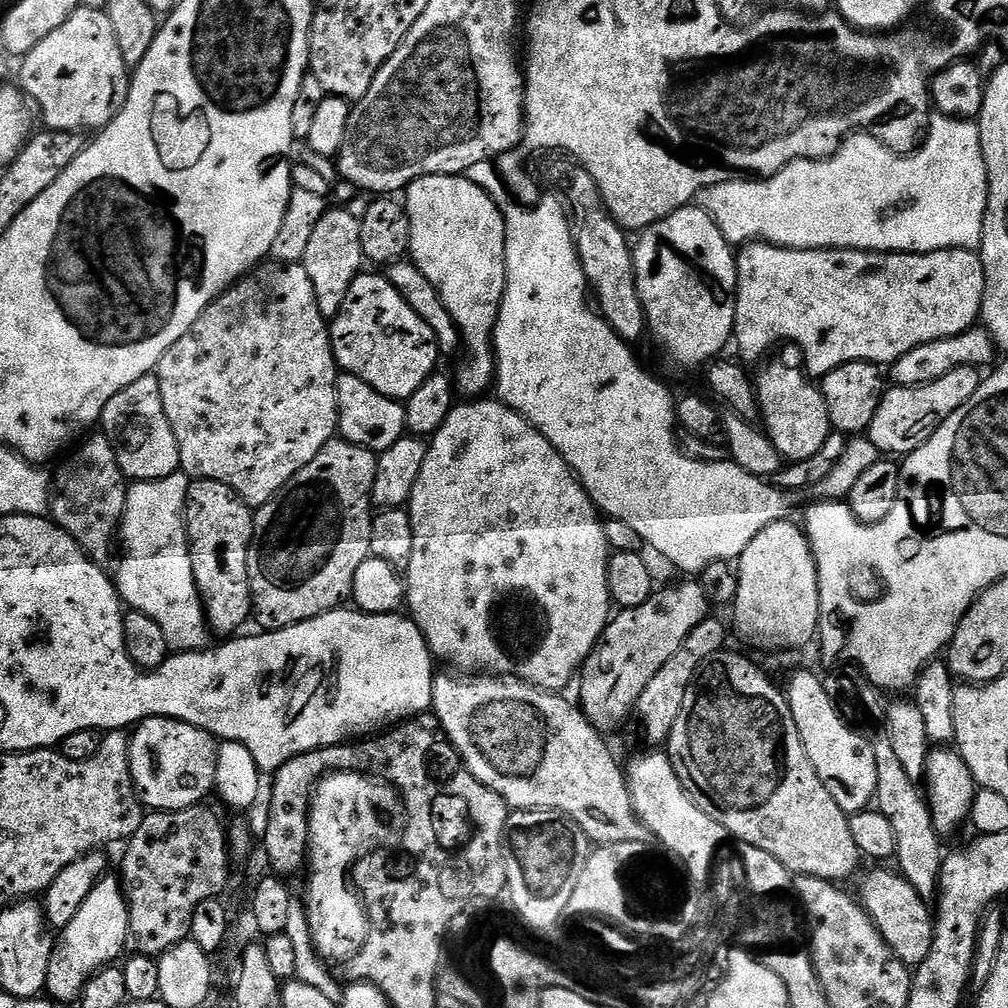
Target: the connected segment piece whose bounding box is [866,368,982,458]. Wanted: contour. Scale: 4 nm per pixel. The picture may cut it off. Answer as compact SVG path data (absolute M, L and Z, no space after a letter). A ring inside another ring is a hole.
M959 368L922 386L889 387L874 413L874 422L870 422L868 427L868 440L874 442L874 446L882 454L891 454L896 458L907 456L908 453L918 450L918 446L925 444L928 437L942 426L942 422L946 422L946 418L954 414L954 410L966 406L966 402L974 398L981 379L981 369Z

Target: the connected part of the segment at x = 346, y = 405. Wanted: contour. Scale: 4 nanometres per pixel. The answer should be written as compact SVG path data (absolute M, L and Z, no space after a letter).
M347 374L336 378L336 423L343 439L377 454L390 450L390 446L406 434L404 404L374 390L374 386L362 382L362 378Z

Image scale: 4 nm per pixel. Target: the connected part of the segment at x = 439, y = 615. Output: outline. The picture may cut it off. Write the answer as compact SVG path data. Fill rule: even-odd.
M476 398L476 399L473 399L473 400L472 400L472 401L471 401L471 402L464 402L464 403L468 403L468 404L460 404L460 403L457 403L457 404L456 404L456 405L455 405L455 406L453 406L453 407L452 407L452 409L451 409L451 410L450 410L450 414L449 414L449 415L448 415L448 417L447 417L447 418L446 418L446 422L442 422L442 426L441 426L441 427L440 427L440 429L439 429L439 430L437 430L437 432L435 432L435 433L434 433L434 435L433 435L433 436L431 436L431 437L430 437L430 439L429 439L429 440L428 440L428 453L427 453L427 454L426 454L426 462L422 462L422 474L418 474L418 482L414 482L414 490L413 490L413 491L412 491L412 496L411 496L411 497L410 497L410 498L409 498L409 499L408 499L408 503L407 503L407 505L406 505L406 511L407 511L407 513L408 513L408 516L409 516L409 518L410 518L410 519L412 519L412 525L413 525L413 526L414 526L414 555L412 555L412 556L411 556L411 558L410 558L410 566L409 566L409 567L408 567L408 570L407 570L407 573L406 573L406 608L407 608L407 611L409 611L409 610L410 610L410 611L412 611L412 612L409 612L409 613L410 613L410 618L411 618L411 619L412 619L412 620L413 620L413 622L414 622L414 623L415 623L415 624L417 624L417 625L418 625L418 627L419 627L419 628L420 628L420 633L422 633L422 634L423 634L423 636L424 636L424 641L426 641L426 643L427 643L427 644L428 644L428 649L429 649L429 650L431 650L431 651L432 651L432 655L433 655L433 657L435 657L435 659L436 659L436 660L437 660L437 661L440 661L440 660L445 660L445 662L446 662L446 663L448 663L448 664L453 664L453 666L454 666L454 667L456 667L456 668L461 668L461 670L460 670L460 669L456 669L456 670L459 670L459 671L460 671L460 672L461 672L461 673L464 673L464 674L487 674L487 675L489 675L489 676L497 676L497 677L499 677L499 678L511 678L511 679L514 679L514 680L522 680L522 681L524 681L524 683L526 683L526 684L532 684L532 685L533 685L533 686L535 686L535 688L545 688L545 690L546 690L546 691L547 691L547 692L554 692L554 693L557 693L557 694L560 694L560 693L563 693L563 692L564 692L564 691L565 691L565 690L564 690L564 689L563 689L563 688L564 688L564 687L566 687L566 686L567 686L567 684L568 684L568 683L570 683L570 682L571 682L571 680L572 680L572 683L573 683L573 680L574 680L574 677L575 677L575 676L576 676L576 675L577 675L577 673L579 673L579 671L580 671L580 669L581 669L581 668L583 668L583 666L584 666L584 662L585 662L585 660L587 660L587 658L588 658L588 655L590 655L590 653L591 653L591 652L592 652L592 651L593 651L593 650L594 650L594 649L596 649L596 643L598 643L598 641L600 641L600 636L601 636L601 634L602 634L602 633L603 633L603 632L604 632L604 628L605 628L605 627L606 627L606 625L608 625L608 621L609 621L609 619L610 619L610 613L611 613L611 612L612 612L612 611L613 611L613 608L614 608L614 605L613 605L613 602L612 602L612 596L611 596L611 595L610 595L610 593L609 593L609 592L608 592L608 558L609 558L609 555L610 555L610 549L609 549L609 547L608 547L608 543L607 543L607 542L606 542L606 534L605 534L605 533L604 533L604 520L603 520L603 519L602 519L602 516L601 516L601 513L600 513L600 512L599 512L599 511L598 511L598 509L597 509L597 507L596 507L596 505L595 505L595 504L593 504L593 503L592 503L592 499L591 499L591 498L589 498L589 496L588 496L588 495L587 495L587 494L586 494L586 490L585 490L585 489L584 489L584 487L583 487L583 486L581 486L581 484L580 484L580 482L579 482L579 480L577 480L577 478L576 478L576 476L575 476L575 474L573 474L573 472L572 472L572 469L571 469L571 468L569 468L569 466L568 466L568 464L567 464L567 462L565 462L565 460L563 460L563 459L562 459L562 458L561 458L561 457L560 457L560 455L559 455L559 454L558 454L558 450L554 450L554 446L550 446L550 442L546 442L546 438L542 438L542 434L541 434L541 433L540 433L540 432L539 432L539 431L538 431L538 430L534 430L534 426L530 426L530 422L526 422L526 421L525 421L525 420L523 420L523 418L521 418L521 416L520 416L520 415L519 415L519 414L517 414L517 412L515 412L515 411L514 411L514 410L510 410L510 409L509 409L509 408L508 408L508 407L506 407L506 406L505 406L505 404L502 404L502 403L500 403L500 401L499 401L499 399L496 399L496 398L491 398L491 399L492 399L492 400L488 400L488 399L489 399L489 398Z

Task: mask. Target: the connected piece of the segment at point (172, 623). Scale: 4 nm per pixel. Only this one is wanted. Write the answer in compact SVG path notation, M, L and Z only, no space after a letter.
M182 471L170 474L170 478L161 480L137 480L129 483L126 494L126 510L118 533L119 547L124 547L124 557L120 560L120 569L114 572L114 583L121 601L131 611L146 614L162 626L166 642L173 653L199 652L209 647L210 629L204 614L204 603L200 601L200 592L194 582L194 570L190 562L190 545L186 527L186 509L188 507L188 486L190 477Z

